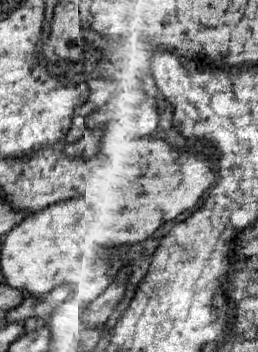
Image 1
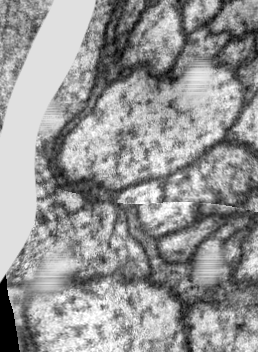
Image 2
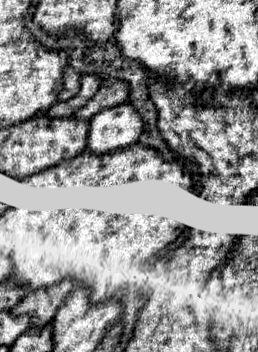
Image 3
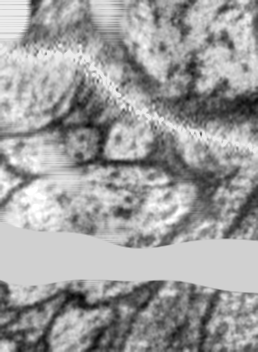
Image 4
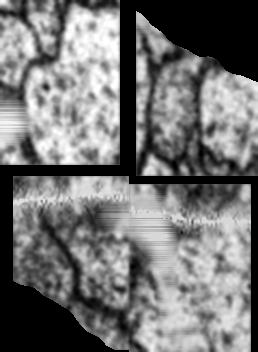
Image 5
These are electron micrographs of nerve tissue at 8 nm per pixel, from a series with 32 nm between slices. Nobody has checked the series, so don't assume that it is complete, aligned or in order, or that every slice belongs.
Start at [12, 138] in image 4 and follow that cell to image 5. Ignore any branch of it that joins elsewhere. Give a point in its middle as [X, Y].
[171, 112]

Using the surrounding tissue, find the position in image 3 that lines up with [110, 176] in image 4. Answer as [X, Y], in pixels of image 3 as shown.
[92, 175]

